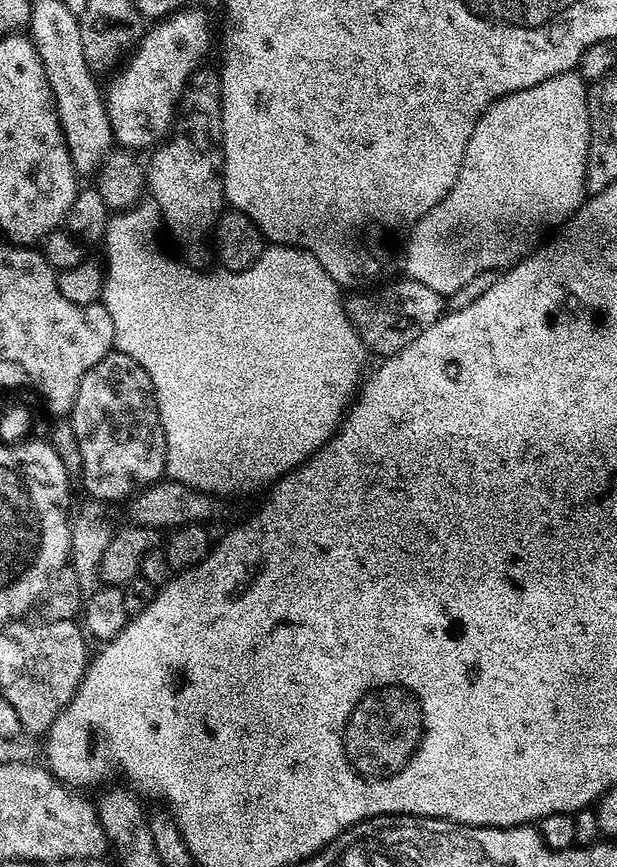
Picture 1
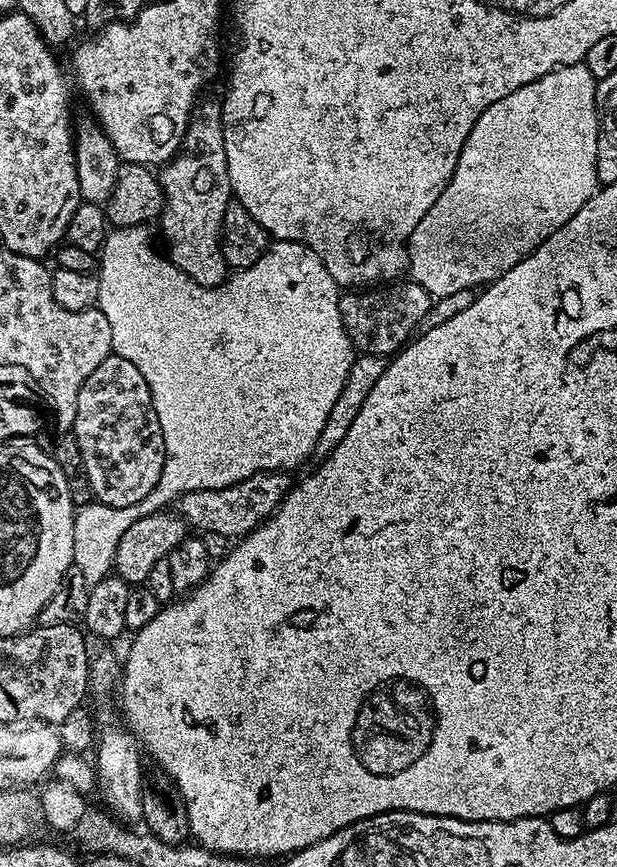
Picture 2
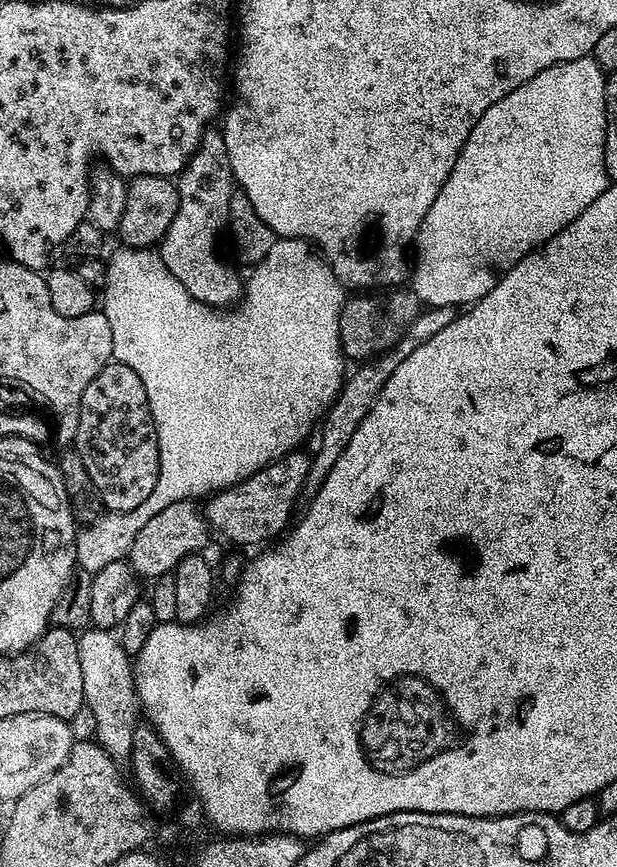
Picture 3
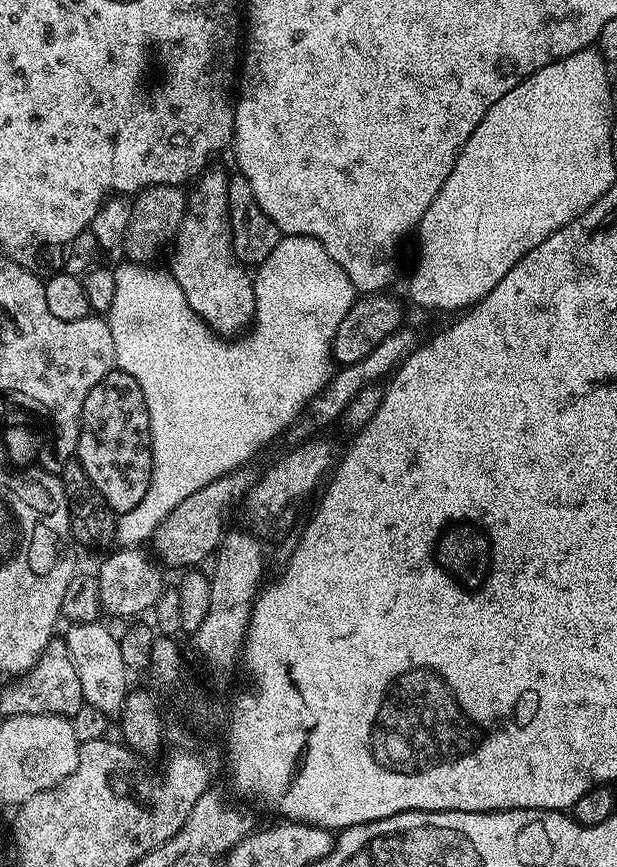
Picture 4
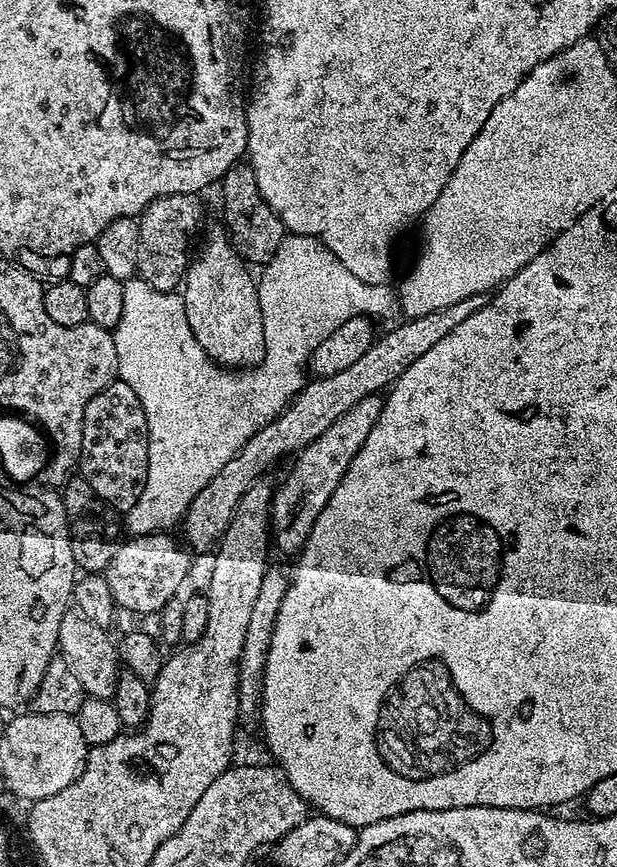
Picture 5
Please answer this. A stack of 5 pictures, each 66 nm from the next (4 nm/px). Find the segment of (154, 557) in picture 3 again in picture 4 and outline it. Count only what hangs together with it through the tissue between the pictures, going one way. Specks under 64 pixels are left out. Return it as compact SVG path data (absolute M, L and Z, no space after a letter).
M252 466L236 468L229 475L210 482L210 486L202 486L198 494L190 494L186 502L174 506L174 510L156 527L150 541L150 548L153 548L151 551L158 557L161 565L169 564L172 568L180 568L179 570L192 570L215 553L224 538L224 519L228 516L232 499L241 501L258 479L258 472L254 469Z

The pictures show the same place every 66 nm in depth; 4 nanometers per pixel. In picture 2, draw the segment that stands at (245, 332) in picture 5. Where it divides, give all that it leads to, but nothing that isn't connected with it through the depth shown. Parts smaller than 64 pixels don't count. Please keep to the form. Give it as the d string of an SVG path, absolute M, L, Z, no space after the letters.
M201 99L193 108L180 149L159 169L158 175L164 187L164 210L158 225L168 243L168 259L182 274L194 278L194 282L217 288L230 275L220 249L220 227L226 206L234 200L224 149L222 108L217 101L215 104L212 100Z

